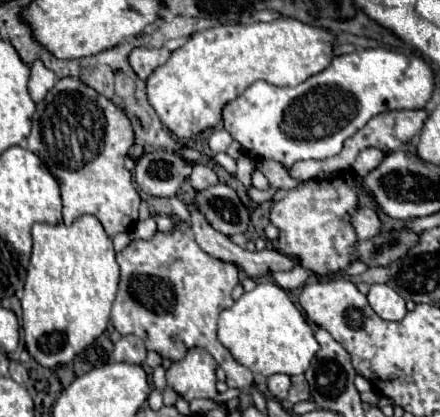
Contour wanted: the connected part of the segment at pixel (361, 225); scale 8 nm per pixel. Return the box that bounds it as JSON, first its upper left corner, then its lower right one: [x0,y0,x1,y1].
[351,208,383,240]

